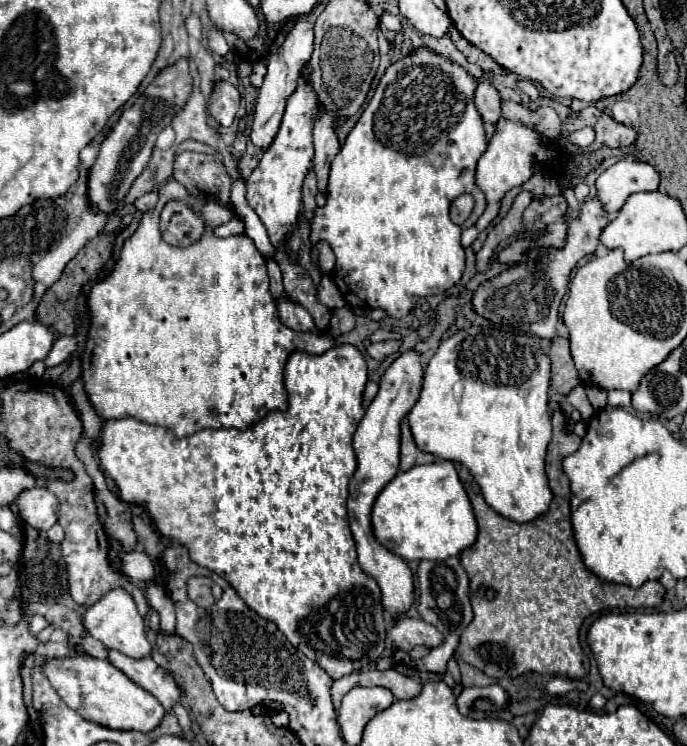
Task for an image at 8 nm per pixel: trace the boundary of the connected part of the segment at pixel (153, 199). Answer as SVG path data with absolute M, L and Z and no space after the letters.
M151 191L151 193L145 193L145 195L141 195L139 199L135 199L135 201L133 201L133 207L143 213L143 211L153 209L155 203L157 203L157 191Z

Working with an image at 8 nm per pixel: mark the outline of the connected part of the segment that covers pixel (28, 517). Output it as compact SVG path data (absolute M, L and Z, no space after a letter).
M33 487L23 491L17 501L17 513L19 517L41 531L47 531L53 523L57 523L57 497L53 493L49 493L45 487Z

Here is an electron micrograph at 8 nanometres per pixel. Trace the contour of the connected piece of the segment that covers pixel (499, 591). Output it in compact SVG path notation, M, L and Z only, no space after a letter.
M553 411L551 423L553 423L553 437L547 447L545 471L547 471L553 499L551 499L547 515L543 515L543 519L535 521L537 529L541 529L537 541L535 543L529 541L527 547L525 547L525 527L531 527L531 523L529 525L515 523L515 521L499 515L497 511L493 511L481 497L481 491L479 491L477 483L473 481L471 473L467 471L467 467L455 463L459 479L469 495L469 501L471 501L471 507L473 507L473 513L475 513L475 519L479 525L477 541L461 553L461 565L469 575L469 597L471 597L475 617L463 631L457 653L459 653L461 661L481 669L485 675L489 675L493 679L517 677L527 671L581 679L587 675L585 665L583 665L585 655L579 645L579 627L585 621L585 617L599 613L599 611L607 611L607 609L655 607L663 601L663 595L665 595L665 589L659 581L645 581L639 589L627 589L627 587L603 583L597 575L593 575L585 567L585 563L577 551L575 539L573 539L571 509L569 509L571 491L569 491L569 481L561 469L561 461L565 459L565 455L571 455L573 451L577 451L581 439L571 429L567 429L567 417L561 411Z

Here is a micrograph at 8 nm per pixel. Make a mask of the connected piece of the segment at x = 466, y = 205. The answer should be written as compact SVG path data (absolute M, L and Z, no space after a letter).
M459 195L457 199L453 199L453 201L451 201L449 217L451 217L451 221L453 221L453 223L461 225L461 223L469 217L469 213L471 213L471 211L473 211L473 199L471 199L471 197L467 197L467 195Z

